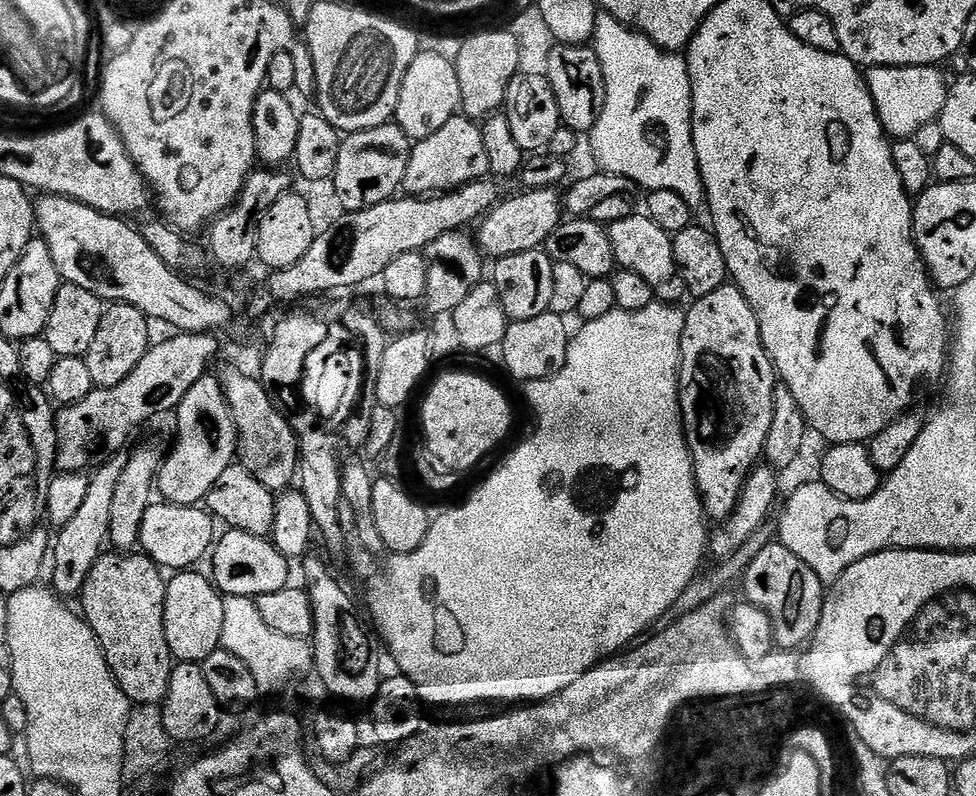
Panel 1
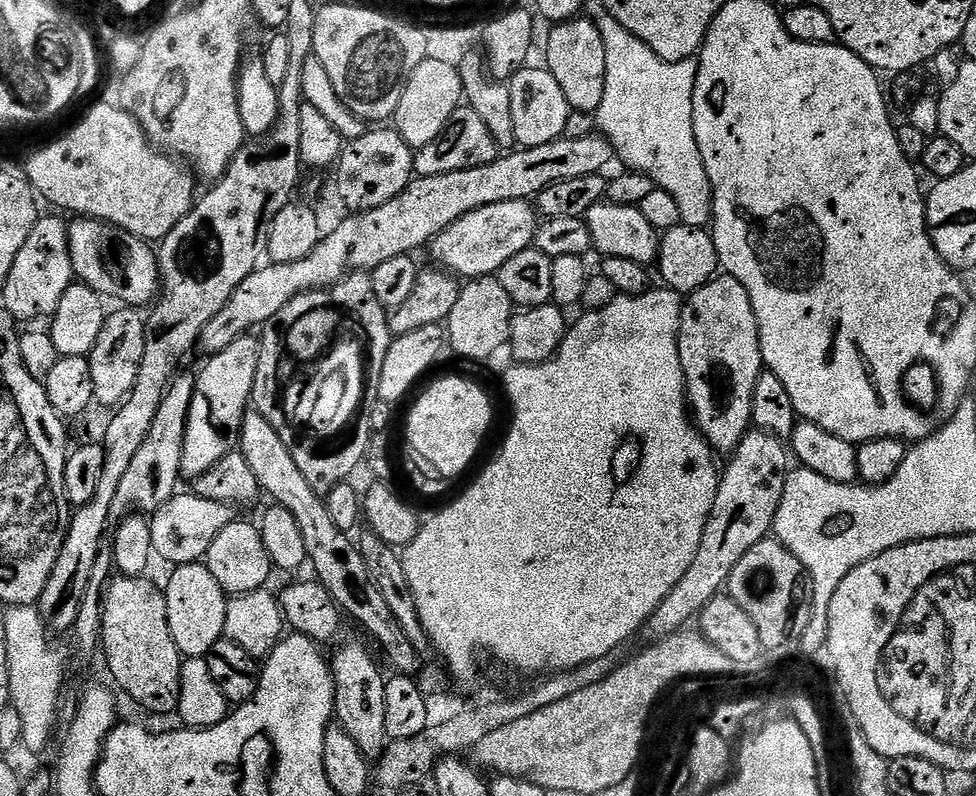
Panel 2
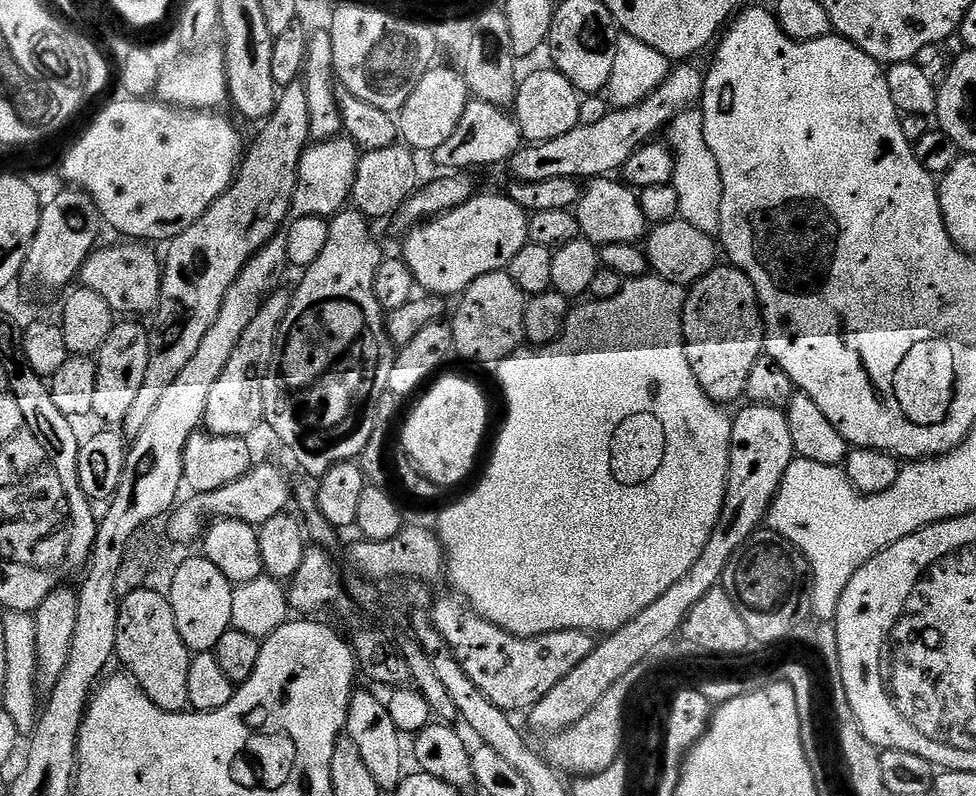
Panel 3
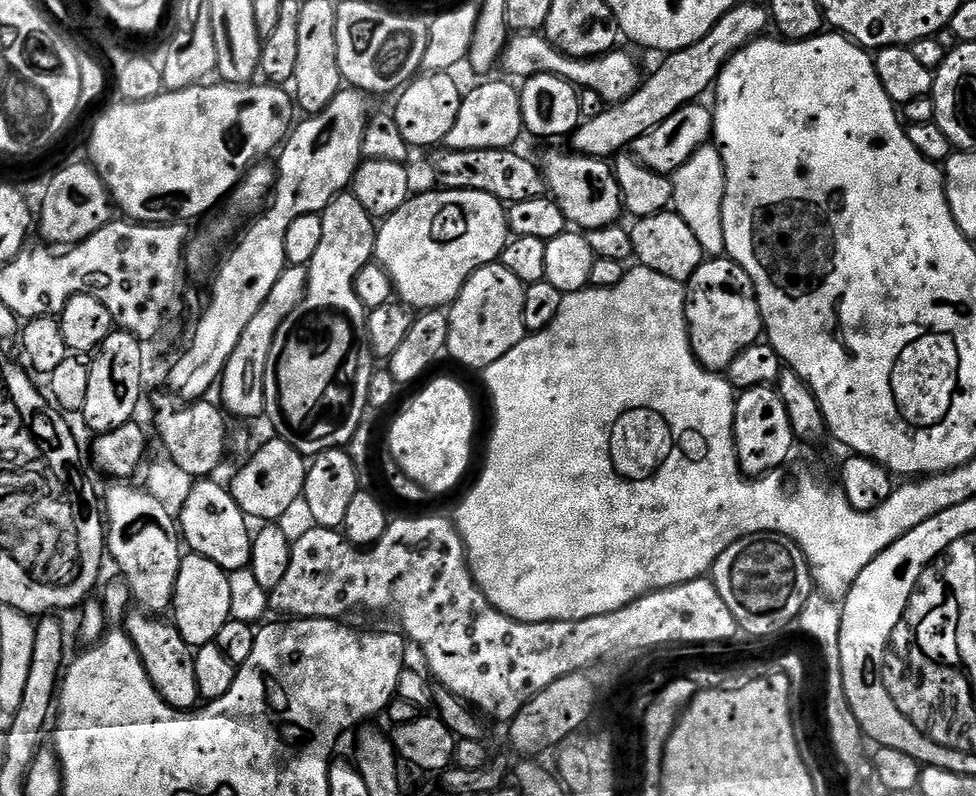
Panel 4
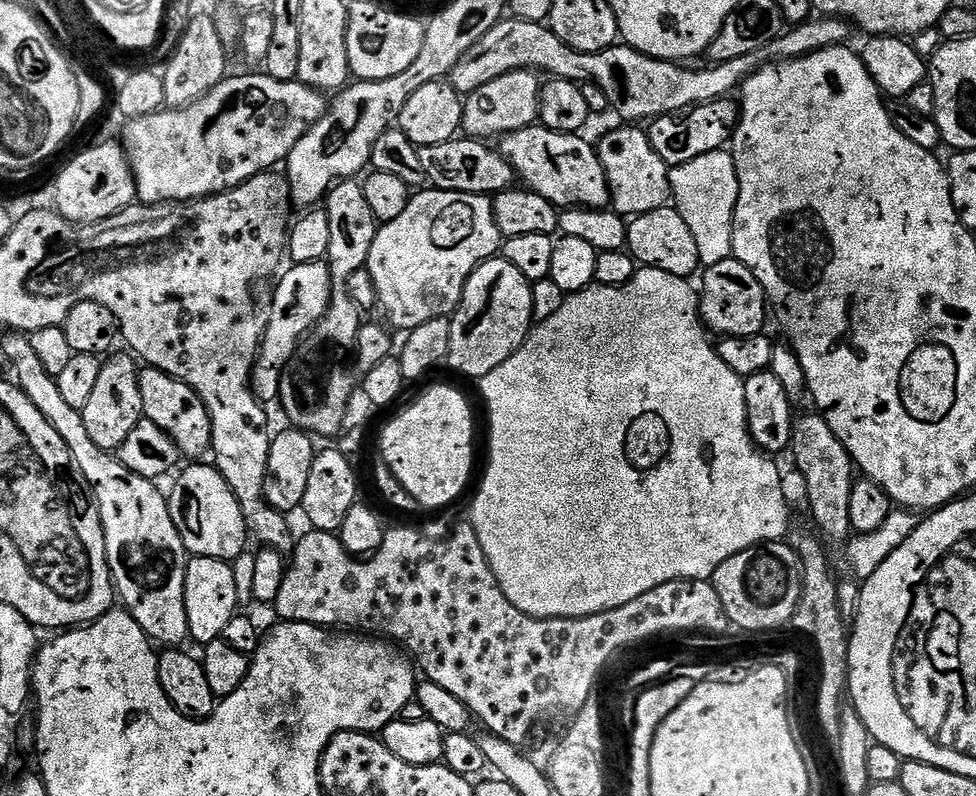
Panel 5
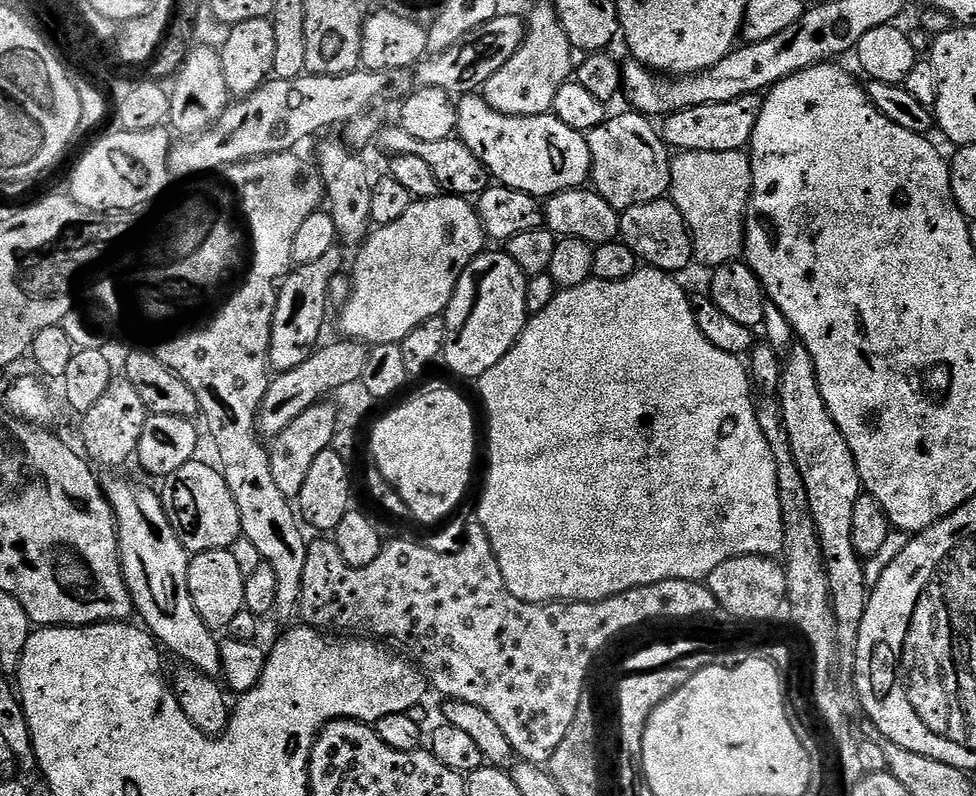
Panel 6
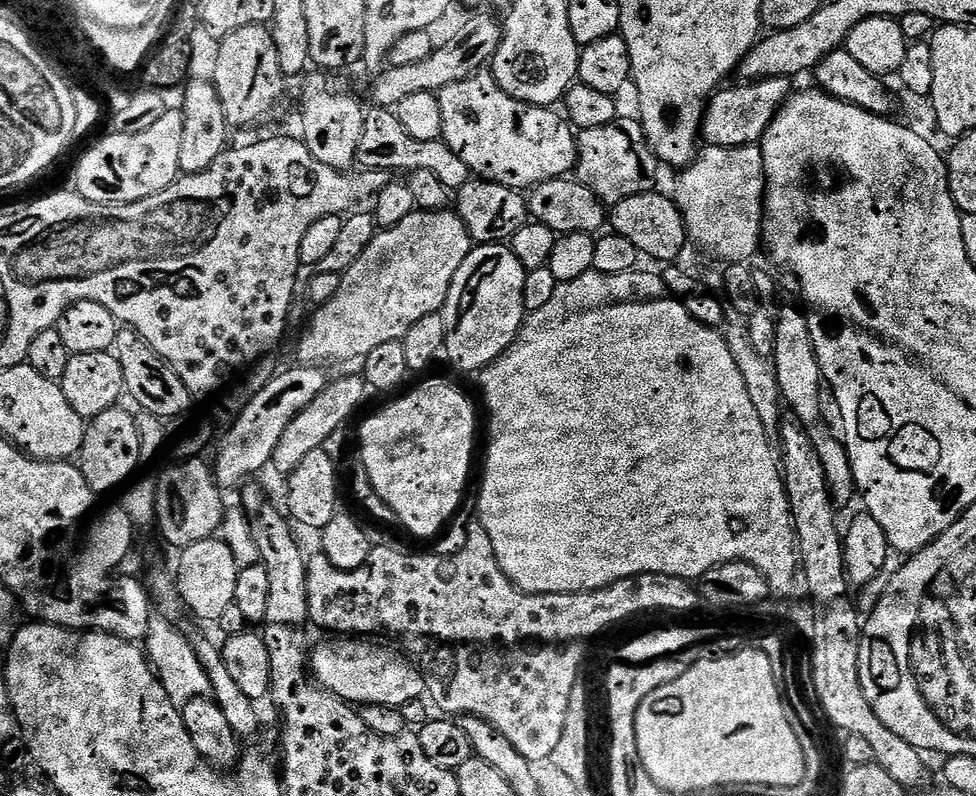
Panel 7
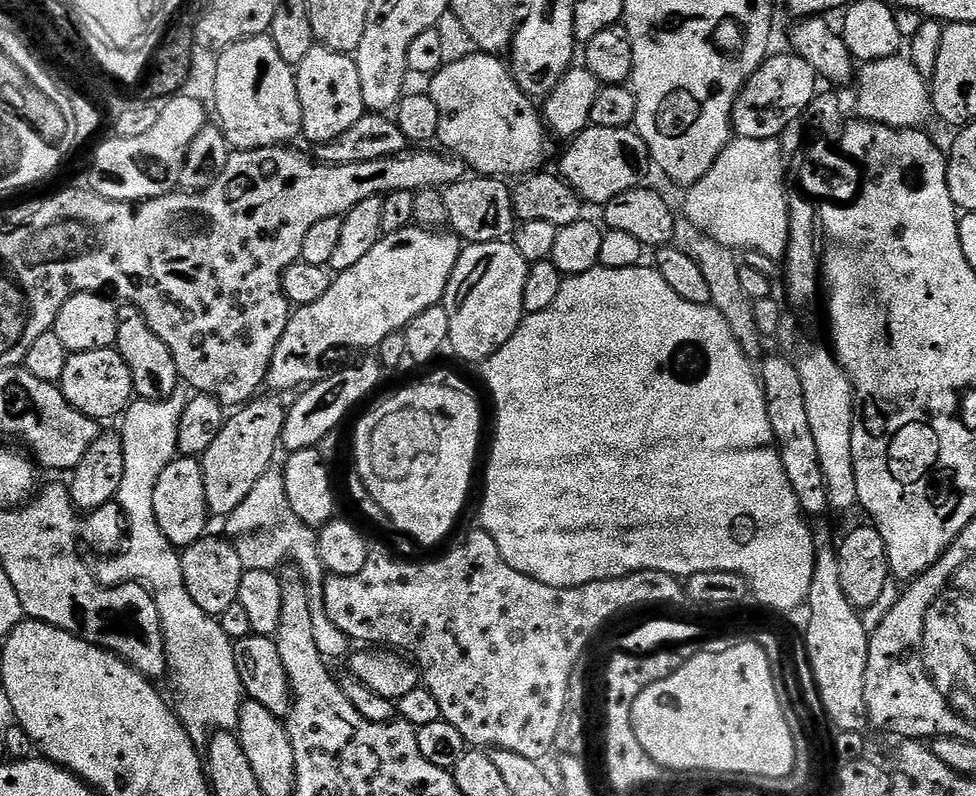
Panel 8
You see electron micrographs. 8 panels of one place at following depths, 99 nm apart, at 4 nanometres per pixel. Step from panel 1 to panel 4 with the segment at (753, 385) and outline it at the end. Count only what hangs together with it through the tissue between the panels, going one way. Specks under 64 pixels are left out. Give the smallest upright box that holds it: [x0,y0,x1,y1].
[684,258,762,374]

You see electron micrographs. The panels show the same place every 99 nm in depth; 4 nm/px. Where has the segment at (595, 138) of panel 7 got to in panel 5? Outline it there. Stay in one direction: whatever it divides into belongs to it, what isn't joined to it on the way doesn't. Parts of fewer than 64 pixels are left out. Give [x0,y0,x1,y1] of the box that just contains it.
[598,126,672,218]

